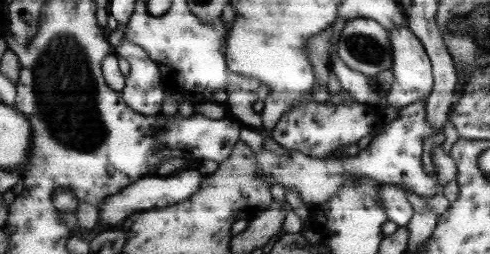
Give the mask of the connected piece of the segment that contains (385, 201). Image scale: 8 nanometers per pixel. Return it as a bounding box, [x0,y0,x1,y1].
[378,184,415,227]

